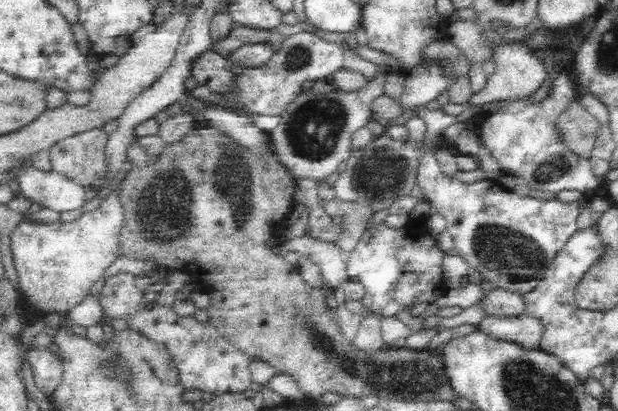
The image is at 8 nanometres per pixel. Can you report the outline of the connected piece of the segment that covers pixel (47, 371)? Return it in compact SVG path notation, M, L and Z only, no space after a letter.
M31 349L28 362L33 369L35 384L51 394L61 381L62 363L57 354L48 349Z

